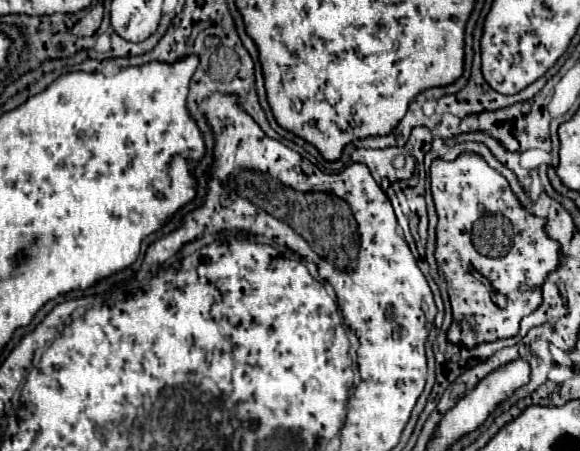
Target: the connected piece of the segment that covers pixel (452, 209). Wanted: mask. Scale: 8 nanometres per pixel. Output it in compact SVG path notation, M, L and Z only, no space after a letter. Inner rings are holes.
M462 153L454 161L436 159L430 167L430 177L438 211L436 261L444 271L454 311L448 341L472 349L486 341L514 337L520 319L540 305L542 283L560 261L560 245L546 235L546 221L530 215L510 191L508 181L498 171L490 169L480 155ZM482 213L502 213L514 225L514 245L512 237L500 237L498 241L494 237L494 241L486 243L492 247L486 251L486 257L482 257L470 241L470 229Z

